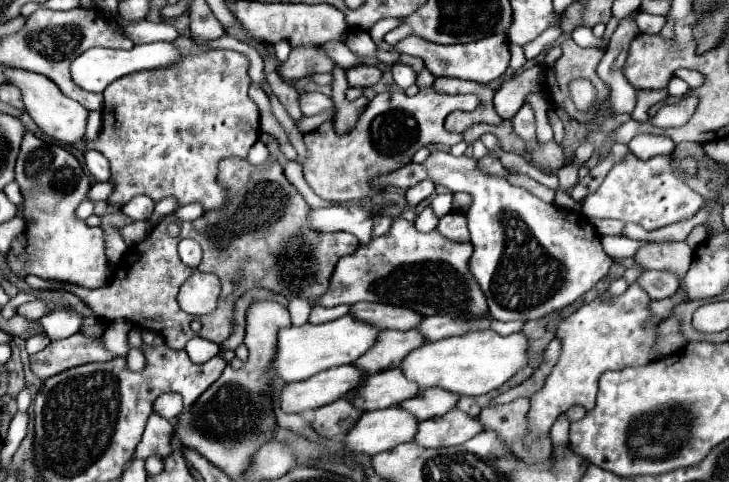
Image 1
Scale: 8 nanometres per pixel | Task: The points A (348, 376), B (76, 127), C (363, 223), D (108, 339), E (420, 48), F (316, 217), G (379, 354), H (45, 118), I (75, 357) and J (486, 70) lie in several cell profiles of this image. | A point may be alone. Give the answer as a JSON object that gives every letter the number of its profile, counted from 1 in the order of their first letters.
{"A":1,"B":2,"C":3,"D":4,"E":5,"F":3,"G":6,"H":2,"I":7,"J":5}

